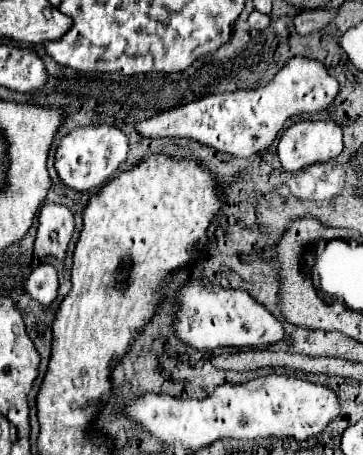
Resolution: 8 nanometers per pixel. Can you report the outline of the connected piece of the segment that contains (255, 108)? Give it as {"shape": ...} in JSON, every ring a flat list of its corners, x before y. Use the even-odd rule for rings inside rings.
{"shape":[[294,57,266,87,206,95,170,111,162,111,150,119,136,121,136,129,144,137,186,137,236,157,250,157,266,149,280,135,286,119,300,113,314,115,326,111,336,95,338,81,330,77,322,63]]}

